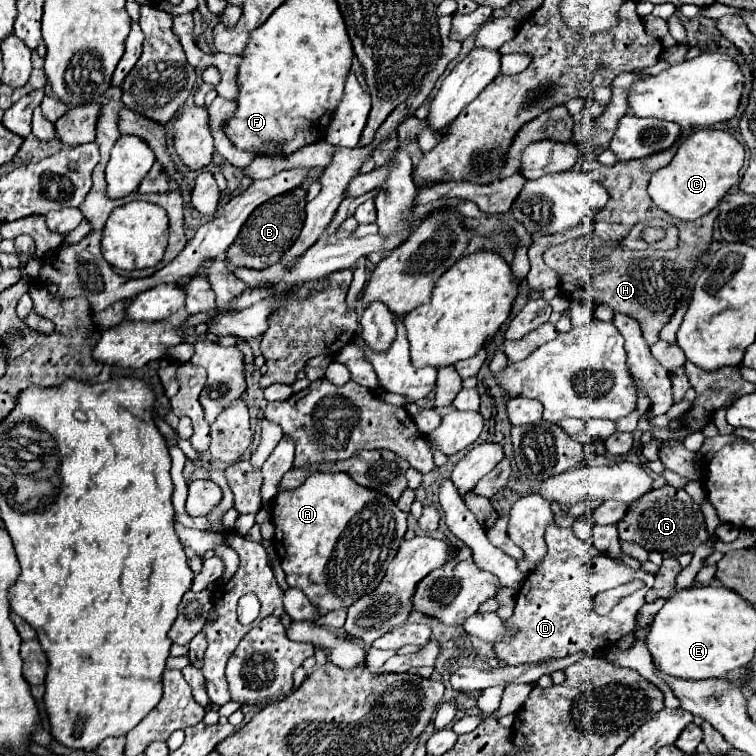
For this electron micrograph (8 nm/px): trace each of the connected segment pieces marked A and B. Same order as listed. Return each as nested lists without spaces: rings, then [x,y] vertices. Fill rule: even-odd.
[[[344,472],[312,474],[300,488],[278,494],[272,506],[272,522],[276,526],[272,542],[286,572],[288,586],[300,588],[322,616],[330,610],[352,606],[352,602],[370,594],[384,578],[388,564],[398,552],[400,538],[404,538],[406,518],[408,516],[388,496],[358,486]]]
[[[296,188],[288,194],[276,196],[276,198],[268,200],[266,204],[258,206],[250,214],[246,224],[242,226],[236,242],[226,252],[226,258],[230,260],[230,264],[238,266],[238,268],[244,266],[244,268],[254,268],[254,270],[264,270],[264,268],[272,266],[272,262],[278,262],[280,256],[296,242],[296,238],[302,230],[302,224],[306,218],[304,206],[306,206],[306,190],[304,188]]]

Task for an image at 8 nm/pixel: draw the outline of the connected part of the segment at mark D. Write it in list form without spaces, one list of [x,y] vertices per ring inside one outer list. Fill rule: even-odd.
[[[554,522],[546,526],[544,534],[548,552],[532,574],[518,590],[514,614],[506,620],[508,634],[494,642],[496,658],[508,666],[538,664],[544,660],[558,660],[576,652],[604,650],[616,644],[622,636],[634,632],[634,618],[644,604],[646,592],[654,584],[654,576],[642,570],[634,570],[614,558],[598,552],[584,540],[580,540],[572,528],[560,528]],[[630,580],[642,580],[644,590],[634,592],[614,606],[614,612],[600,616],[592,608],[592,598],[602,592],[626,584]]]

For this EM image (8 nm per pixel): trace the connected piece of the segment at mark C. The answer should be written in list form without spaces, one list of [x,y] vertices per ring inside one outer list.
[[[700,128],[678,146],[676,156],[666,168],[652,174],[648,194],[660,210],[682,222],[692,222],[718,206],[728,190],[740,180],[742,166],[744,146],[732,134],[724,130]]]

